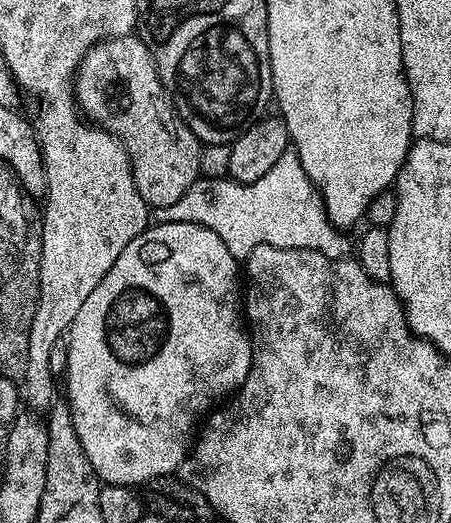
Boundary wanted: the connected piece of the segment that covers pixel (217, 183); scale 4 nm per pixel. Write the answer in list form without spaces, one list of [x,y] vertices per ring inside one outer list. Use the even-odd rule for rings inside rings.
[[[292,151],[279,155],[279,163],[263,179],[255,179],[255,183],[244,185],[228,176],[202,176],[171,207],[152,210],[151,217],[157,223],[170,221],[207,227],[223,239],[227,251],[238,259],[249,257],[260,245],[319,251],[338,259],[351,249],[351,241],[345,238],[348,236],[330,223],[321,191],[313,186],[307,171],[303,171],[303,163]]]

